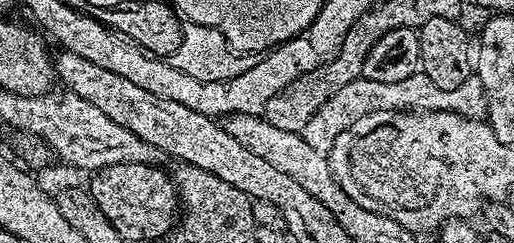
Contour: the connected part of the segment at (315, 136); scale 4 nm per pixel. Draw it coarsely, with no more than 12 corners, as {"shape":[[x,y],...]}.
{"shape":[[421,72],[357,78],[316,108],[301,136],[329,155],[373,114],[439,110],[485,119],[484,84],[436,88]]}

